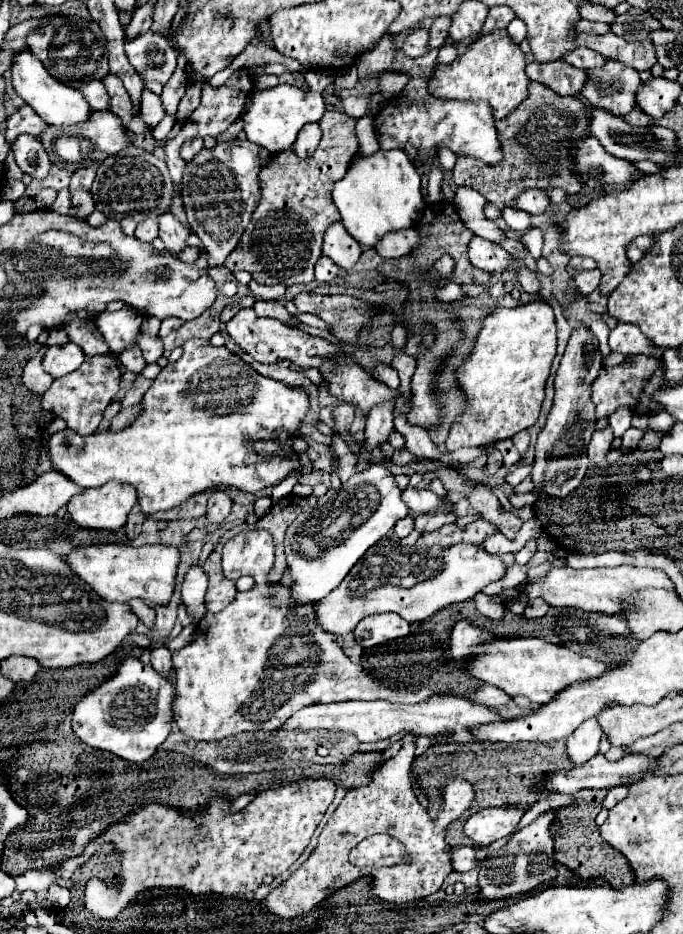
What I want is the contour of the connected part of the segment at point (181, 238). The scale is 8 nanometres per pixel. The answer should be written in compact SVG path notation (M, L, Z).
M170 212L160 214L158 220L160 220L160 238L166 244L166 250L172 254L180 252L184 248L184 242L188 238L190 230L178 218L174 218Z

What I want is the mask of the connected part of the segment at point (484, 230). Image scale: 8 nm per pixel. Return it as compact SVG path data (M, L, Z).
M458 186L456 196L454 196L454 206L462 218L462 222L474 232L475 235L482 236L486 240L500 244L500 240L504 238L502 230L496 228L494 222L490 222L482 208L484 208L486 200L482 194L478 194L476 190L468 188L468 186Z

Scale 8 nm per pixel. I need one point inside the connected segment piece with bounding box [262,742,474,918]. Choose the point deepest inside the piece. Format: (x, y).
(387, 804)

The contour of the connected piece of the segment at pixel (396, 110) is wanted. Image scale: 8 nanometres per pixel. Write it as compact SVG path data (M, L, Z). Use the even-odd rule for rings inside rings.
M414 78L408 82L408 86L404 88L404 94L408 100L412 100L410 106L406 104L392 104L392 116L386 118L374 118L374 134L380 142L382 150L388 148L404 148L406 142L412 142L414 146L418 146L418 156L414 158L414 164L432 164L432 156L438 154L440 148L450 148L456 156L474 156L486 164L496 164L500 162L500 140L494 128L494 118L492 118L492 110L486 102L470 102L470 100L442 100L442 98L434 98L432 94L428 94L428 80L426 78Z

